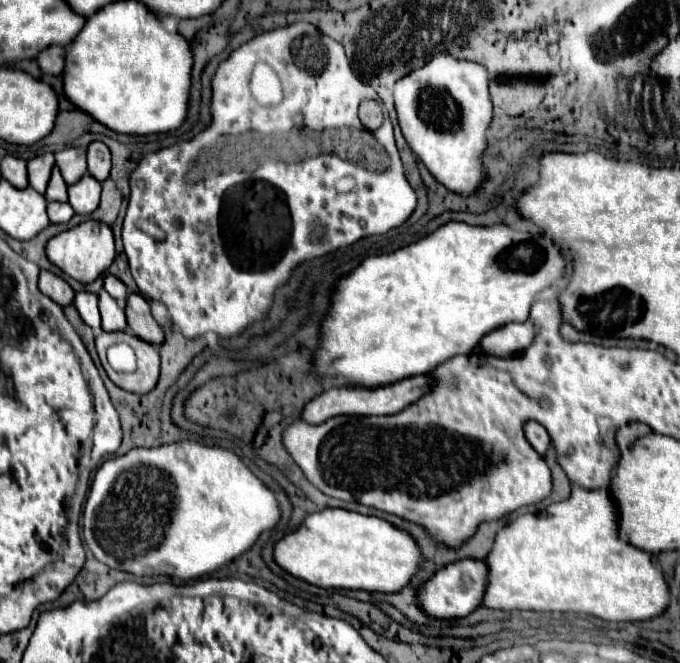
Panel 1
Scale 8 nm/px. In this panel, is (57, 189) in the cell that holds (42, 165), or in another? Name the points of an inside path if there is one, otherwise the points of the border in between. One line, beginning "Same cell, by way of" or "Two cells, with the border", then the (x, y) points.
Two cells, with the border (44, 194), (47, 189), (47, 184), (50, 182), (51, 174), (55, 166)

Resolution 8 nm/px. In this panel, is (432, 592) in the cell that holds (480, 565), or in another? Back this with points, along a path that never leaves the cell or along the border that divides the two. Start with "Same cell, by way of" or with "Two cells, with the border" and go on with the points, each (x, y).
Same cell, by way of (475, 593), (456, 595), (439, 594)

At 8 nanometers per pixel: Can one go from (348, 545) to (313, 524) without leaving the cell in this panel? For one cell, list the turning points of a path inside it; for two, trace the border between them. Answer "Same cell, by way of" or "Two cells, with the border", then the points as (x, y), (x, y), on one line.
Same cell, by way of (333, 535)

